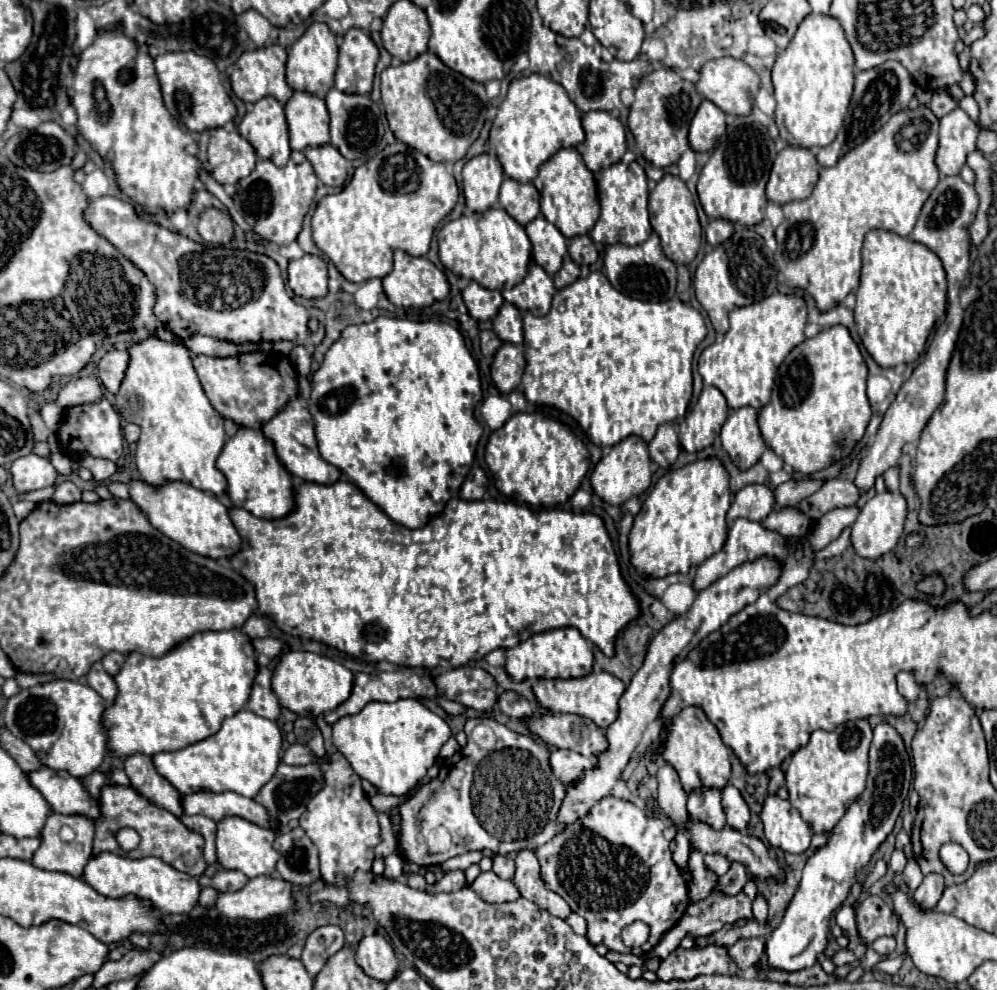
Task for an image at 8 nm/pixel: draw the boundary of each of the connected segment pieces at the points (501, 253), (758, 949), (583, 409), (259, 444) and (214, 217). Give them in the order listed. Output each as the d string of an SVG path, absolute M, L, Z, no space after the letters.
M499 206L481 214L463 214L461 218L447 222L437 232L437 240L443 266L485 288L503 290L511 288L511 284L519 284L531 264L531 240L527 238L525 228Z
M741 938L733 946L729 946L729 956L739 964L741 970L745 970L761 960L763 948L765 948L763 938Z
M597 270L561 288L549 314L533 316L525 312L522 319L526 365L521 386L525 398L531 404L553 406L575 418L593 444L613 446L631 434L649 442L659 424L685 416L693 390L693 354L707 334L705 320L693 306L679 298L667 302L629 298L617 292L607 276Z
M239 428L239 432L225 442L223 452L217 458L217 468L225 474L227 494L237 508L243 508L265 520L285 518L295 510L293 474L281 464L275 452L275 444L261 430Z
M207 208L199 214L197 230L207 244L227 244L233 238L233 220L219 208Z

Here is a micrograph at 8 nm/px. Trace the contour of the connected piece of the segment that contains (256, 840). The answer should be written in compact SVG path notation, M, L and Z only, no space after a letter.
M239 816L223 818L217 824L217 860L227 870L239 870L247 878L255 876L271 876L275 872L279 852L273 848L275 832L265 830L253 822L247 822Z

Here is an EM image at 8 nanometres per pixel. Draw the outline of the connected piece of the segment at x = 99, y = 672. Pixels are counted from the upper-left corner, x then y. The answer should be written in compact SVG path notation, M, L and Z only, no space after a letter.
M95 662L93 668L87 674L87 684L105 700L105 706L111 706L117 698L117 684L115 680L105 672L101 662Z

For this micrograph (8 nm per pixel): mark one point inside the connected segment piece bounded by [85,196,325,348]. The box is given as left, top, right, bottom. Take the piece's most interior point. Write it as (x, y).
(236, 295)

